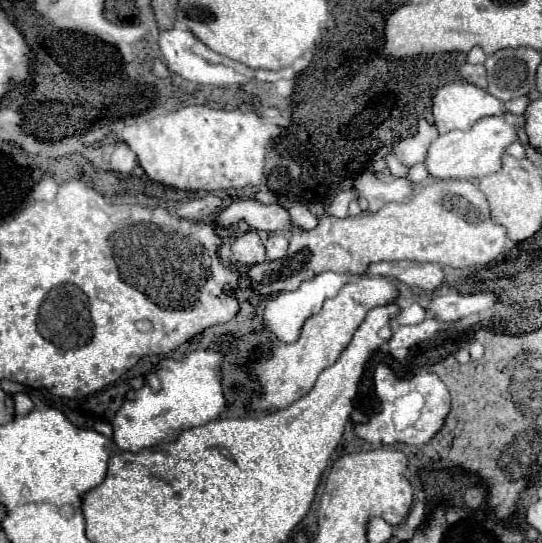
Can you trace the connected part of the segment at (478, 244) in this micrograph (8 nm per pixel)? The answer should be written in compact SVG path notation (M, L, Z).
M462 179L432 181L422 187L410 203L388 203L378 213L362 213L358 217L326 217L322 205L310 205L310 211L318 215L320 223L312 231L296 231L290 237L286 259L264 261L252 265L246 273L250 287L262 295L272 297L276 293L294 291L302 281L316 277L322 271L362 275L366 265L376 261L426 261L448 267L488 265L494 261L506 243L506 229L490 221L490 209L484 193L478 185Z

